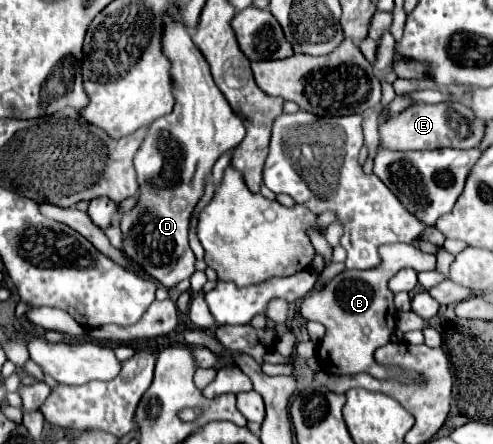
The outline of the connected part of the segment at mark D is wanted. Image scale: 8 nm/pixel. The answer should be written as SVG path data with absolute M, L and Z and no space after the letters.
M164 17L162 53L172 65L170 77L176 105L170 115L150 123L134 155L140 193L136 205L120 221L122 253L168 289L194 273L196 257L188 245L190 215L204 195L206 179L212 175L218 157L234 149L246 135L240 117L232 113L228 101L214 85L208 61L188 33L176 17Z

